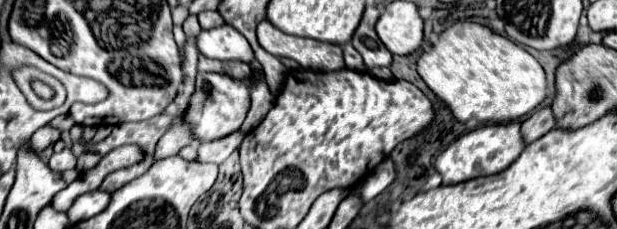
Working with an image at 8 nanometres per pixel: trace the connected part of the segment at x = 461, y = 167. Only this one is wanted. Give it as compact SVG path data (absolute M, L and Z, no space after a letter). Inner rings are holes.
M517 121L507 123L507 125L485 125L485 127L479 127L463 137L459 137L457 141L453 141L435 159L435 169L441 173L443 185L455 185L455 183L475 179L475 177L495 175L495 173L507 169L521 155L523 147L525 147L525 143L521 139Z

